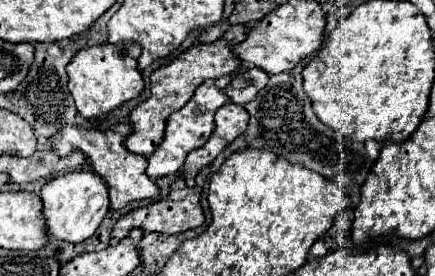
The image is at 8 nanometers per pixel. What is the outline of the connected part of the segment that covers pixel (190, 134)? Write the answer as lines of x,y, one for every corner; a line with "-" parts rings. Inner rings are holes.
204,82
196,88
194,96
190,98
190,102
186,106
182,106
180,110
176,110
174,114
168,116
166,120
166,130
164,130
164,140
162,144
154,150
154,154
148,158
148,176
152,180
162,178
162,176
170,176
174,172
178,172
188,156
188,152
200,148
210,134
214,132
214,114
220,106
224,106
226,102
230,102
230,98
226,98
226,92
216,88
212,82

